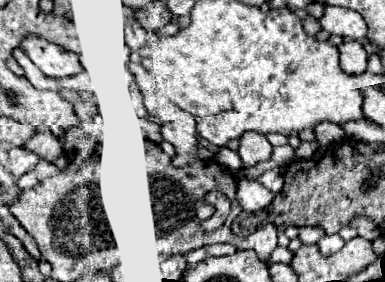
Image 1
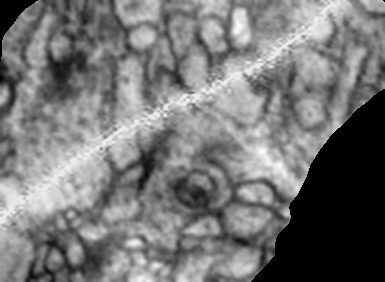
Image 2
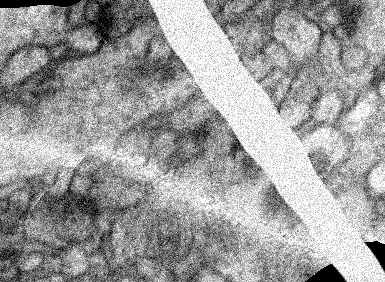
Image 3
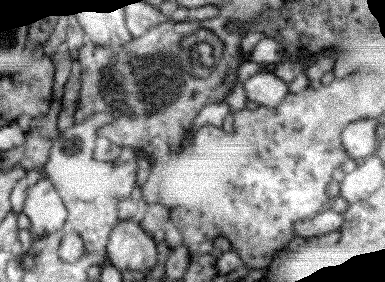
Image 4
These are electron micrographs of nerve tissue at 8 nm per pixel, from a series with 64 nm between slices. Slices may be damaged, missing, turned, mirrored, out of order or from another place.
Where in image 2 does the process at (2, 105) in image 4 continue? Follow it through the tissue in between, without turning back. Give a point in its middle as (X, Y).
(312, 87)

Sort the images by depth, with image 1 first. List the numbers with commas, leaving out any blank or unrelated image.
1, 4, 3, 2

